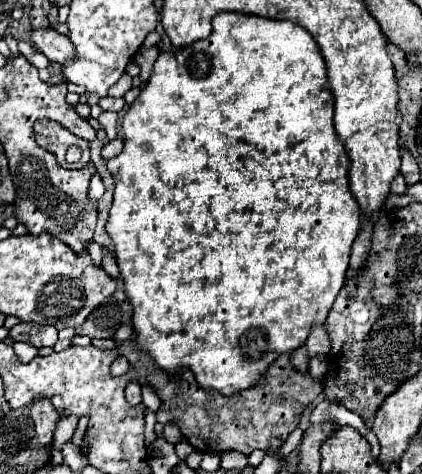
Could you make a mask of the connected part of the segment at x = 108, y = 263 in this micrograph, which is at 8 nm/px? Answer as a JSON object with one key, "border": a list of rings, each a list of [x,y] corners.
{"border":[[[103,248],[103,262],[101,262],[101,266],[103,266],[103,270],[105,270],[109,276],[119,278],[119,268],[117,268],[117,264],[115,264],[115,258],[113,258],[113,254],[109,254],[105,248]]]}

